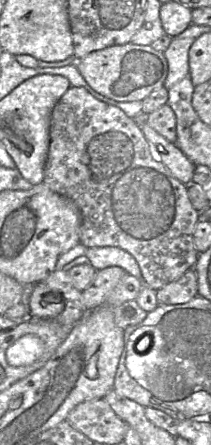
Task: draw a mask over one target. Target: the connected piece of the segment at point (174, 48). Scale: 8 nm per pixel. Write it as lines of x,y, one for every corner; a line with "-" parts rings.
173,38
163,52
168,69
163,86
169,89
189,74
188,53
195,38

